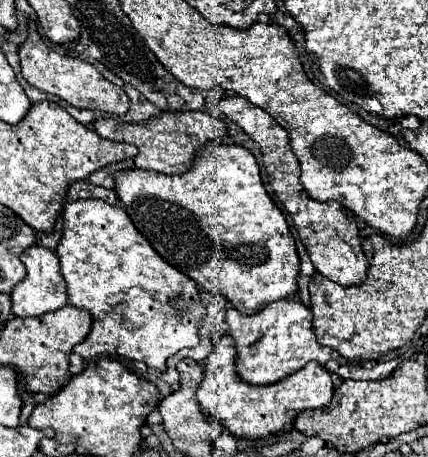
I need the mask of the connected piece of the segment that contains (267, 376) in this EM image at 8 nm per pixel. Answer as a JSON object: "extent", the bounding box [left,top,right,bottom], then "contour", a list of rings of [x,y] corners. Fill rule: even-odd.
{"extent":[226,298,332,384],"contour":[[[300,298],[276,300],[268,304],[264,310],[250,316],[230,308],[226,314],[226,322],[228,322],[228,334],[236,340],[236,350],[238,350],[236,370],[240,378],[248,384],[276,382],[298,372],[312,360],[326,364],[332,358],[332,348],[318,344],[312,330],[310,308],[306,308]]]}

